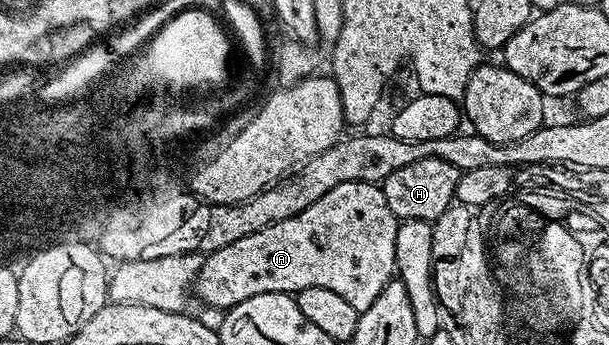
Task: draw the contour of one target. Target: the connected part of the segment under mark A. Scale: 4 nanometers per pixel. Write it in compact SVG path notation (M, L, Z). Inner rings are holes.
M351 181L326 191L318 203L310 203L306 211L290 219L282 219L273 225L262 227L253 234L238 239L229 246L207 254L201 269L195 276L194 293L201 297L203 304L223 311L233 309L238 303L254 295L286 293L295 295L306 287L326 287L342 295L350 307L366 310L382 295L388 282L397 272L395 263L395 235L398 219L386 203L386 195L379 184L370 181Z

